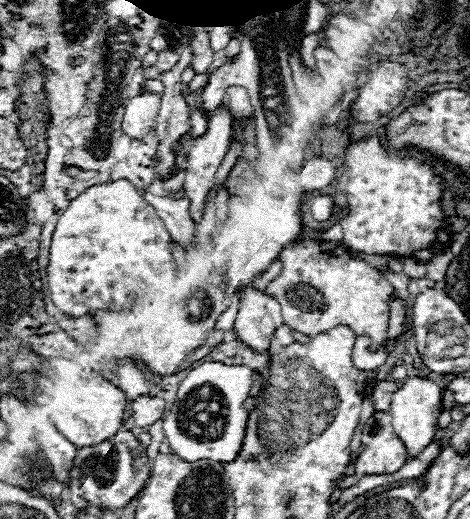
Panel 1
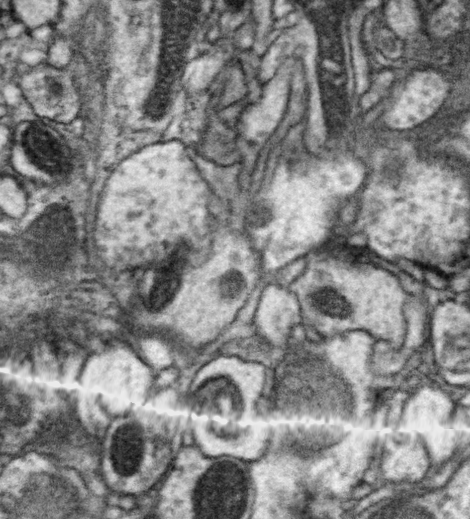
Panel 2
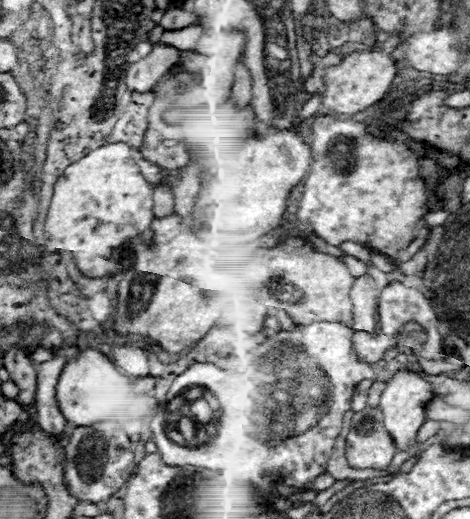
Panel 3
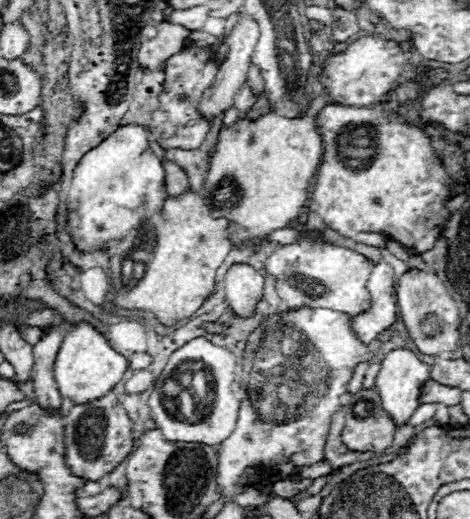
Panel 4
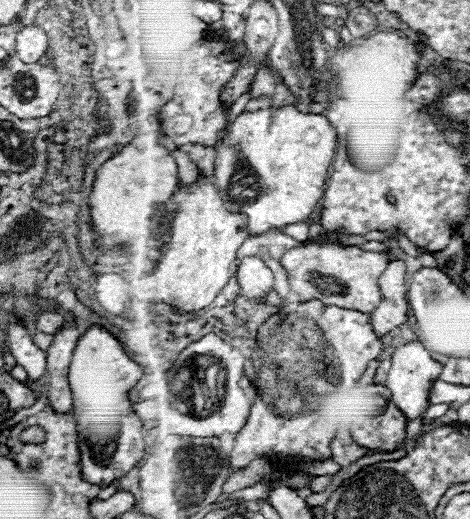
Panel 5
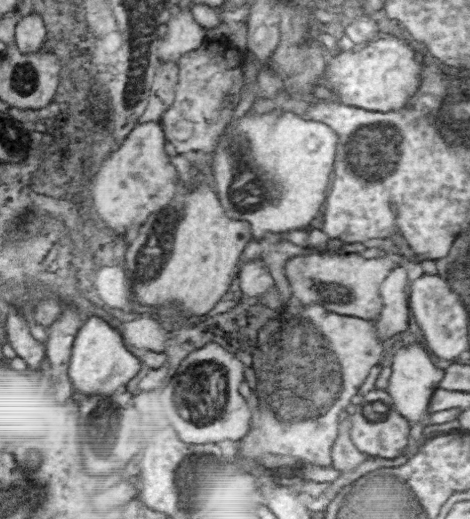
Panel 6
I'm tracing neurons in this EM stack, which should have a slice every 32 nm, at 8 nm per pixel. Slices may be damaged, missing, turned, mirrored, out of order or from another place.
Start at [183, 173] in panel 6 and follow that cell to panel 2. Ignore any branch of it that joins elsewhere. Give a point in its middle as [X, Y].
[219, 209]

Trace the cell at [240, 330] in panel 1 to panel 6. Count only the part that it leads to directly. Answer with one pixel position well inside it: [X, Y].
[256, 277]

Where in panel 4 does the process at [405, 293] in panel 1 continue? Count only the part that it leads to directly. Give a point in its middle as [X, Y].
[371, 252]

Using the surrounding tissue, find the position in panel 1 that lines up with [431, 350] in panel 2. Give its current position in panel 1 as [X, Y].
[414, 339]

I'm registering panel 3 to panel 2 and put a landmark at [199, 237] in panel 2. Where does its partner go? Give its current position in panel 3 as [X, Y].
[145, 240]

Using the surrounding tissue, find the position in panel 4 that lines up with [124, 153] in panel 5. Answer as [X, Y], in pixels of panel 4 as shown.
[107, 146]

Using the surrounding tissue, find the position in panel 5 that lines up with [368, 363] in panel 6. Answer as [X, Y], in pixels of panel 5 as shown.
[367, 356]

